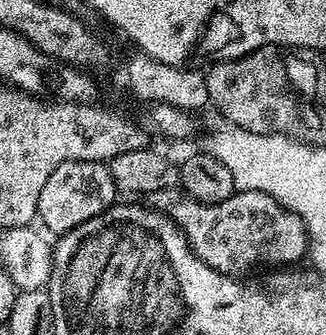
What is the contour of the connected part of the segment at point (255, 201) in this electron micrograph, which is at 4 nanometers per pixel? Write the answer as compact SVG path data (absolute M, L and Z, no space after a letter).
M179 186L170 189L158 189L158 193L146 196L147 206L160 211L168 219L173 219L186 237L192 253L202 260L210 269L223 275L240 277L243 271L251 267L268 267L264 269L284 269L296 265L300 258L308 255L308 231L304 222L297 215L285 209L274 197L261 191L237 191L235 195L226 197L221 203L203 203L190 197Z

